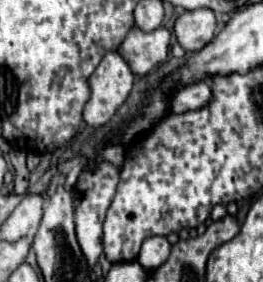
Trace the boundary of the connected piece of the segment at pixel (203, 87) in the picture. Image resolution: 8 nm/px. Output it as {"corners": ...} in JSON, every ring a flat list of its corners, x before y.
{"corners":[[201,81,195,85,185,87,183,91,177,91,173,95,173,113,185,113,185,111,197,111,205,107,213,99,213,89,209,83]]}

